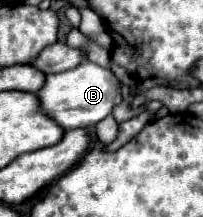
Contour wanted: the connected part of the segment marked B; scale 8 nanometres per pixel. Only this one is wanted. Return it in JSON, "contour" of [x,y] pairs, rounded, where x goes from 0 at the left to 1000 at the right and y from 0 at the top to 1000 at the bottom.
{"contour":[[[424,276],[355,323],[296,341],[236,341],[217,406],[187,424],[187,452],[207,470],[207,507],[256,553],[276,553],[315,599],[443,590],[473,581],[493,553],[512,553],[522,535],[542,535],[562,488],[601,470],[591,406],[601,396],[581,359],[552,341],[552,323]]]}

